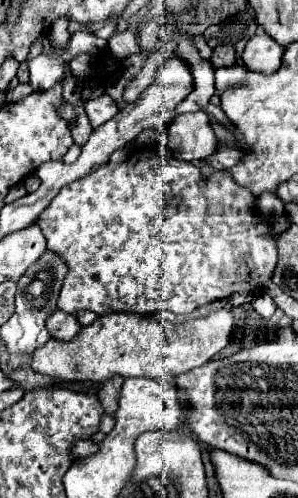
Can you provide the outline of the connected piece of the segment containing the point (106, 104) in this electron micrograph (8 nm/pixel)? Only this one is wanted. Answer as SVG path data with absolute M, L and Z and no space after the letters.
M103 94L99 98L91 98L85 104L85 112L87 112L87 118L89 118L91 126L99 128L101 124L105 124L107 120L111 120L119 112L119 106L117 106L117 102L111 96Z

